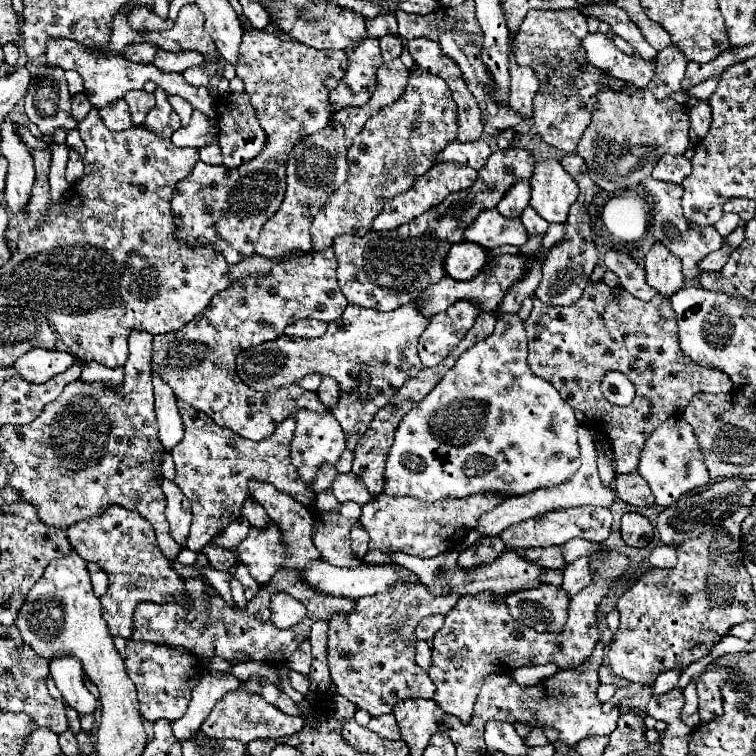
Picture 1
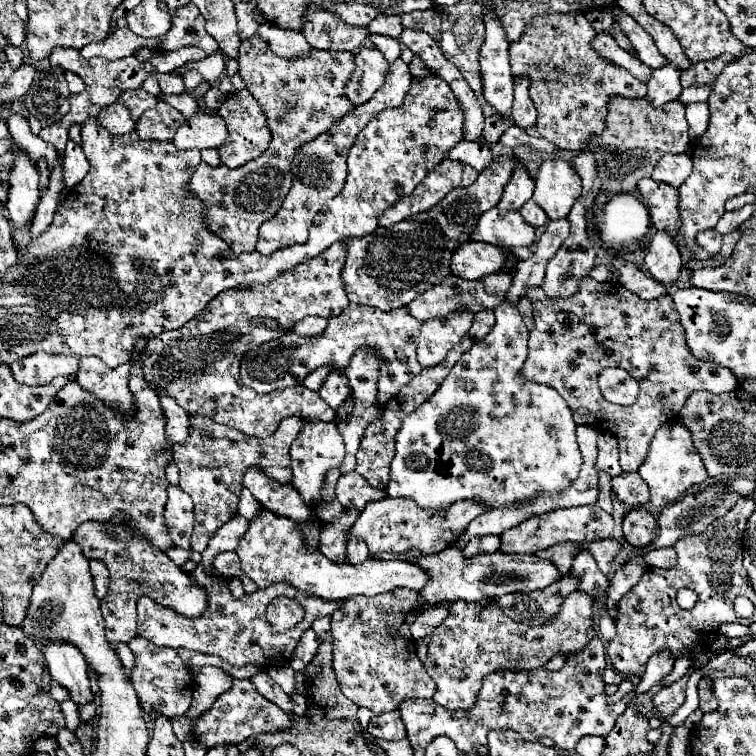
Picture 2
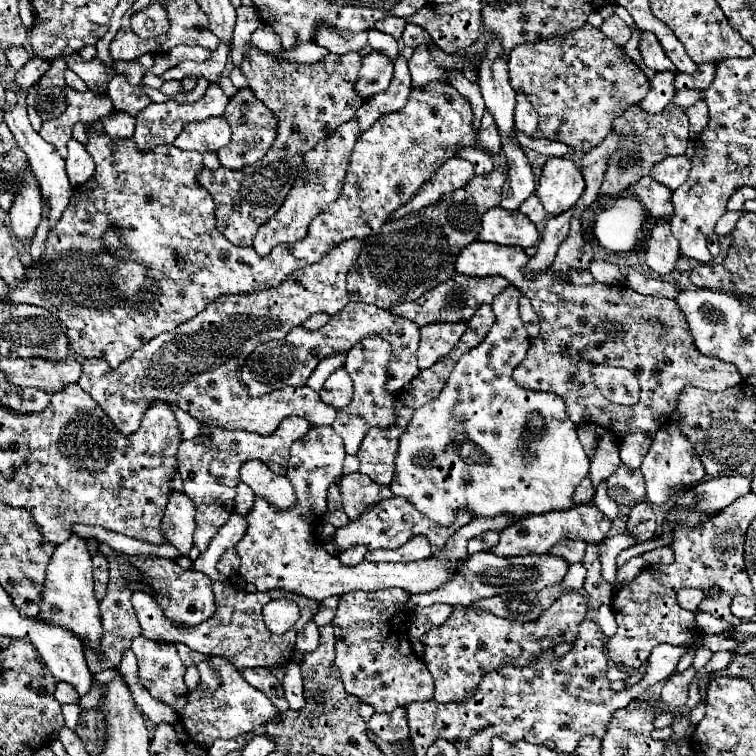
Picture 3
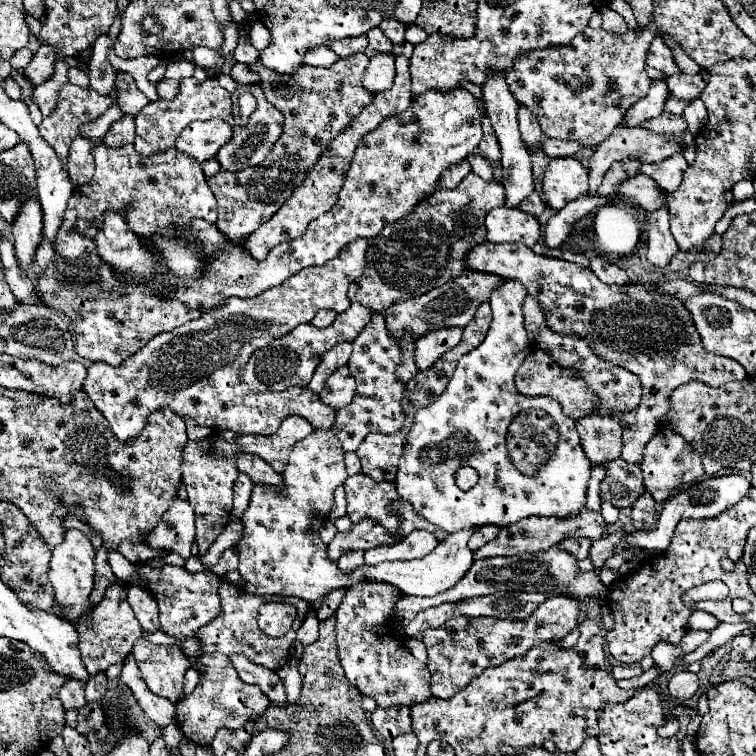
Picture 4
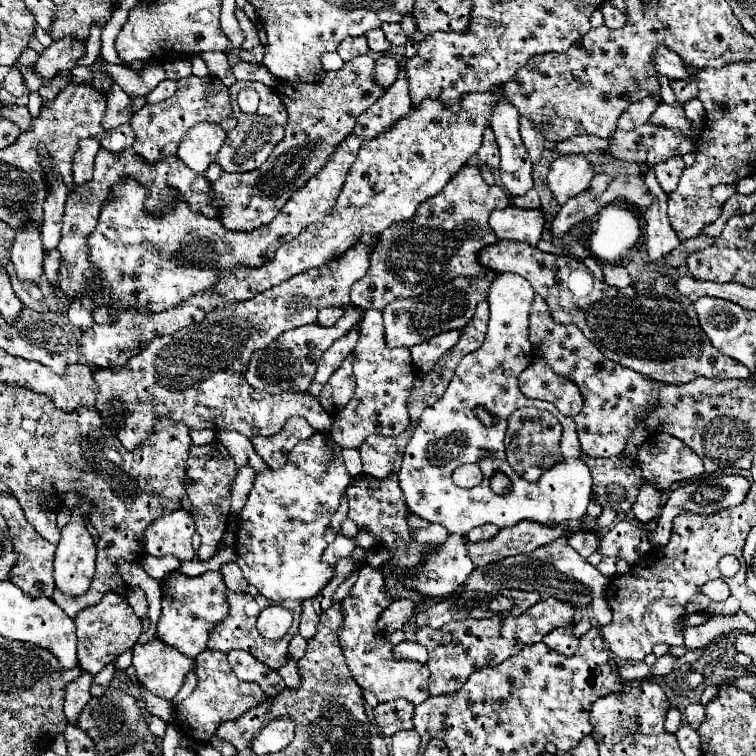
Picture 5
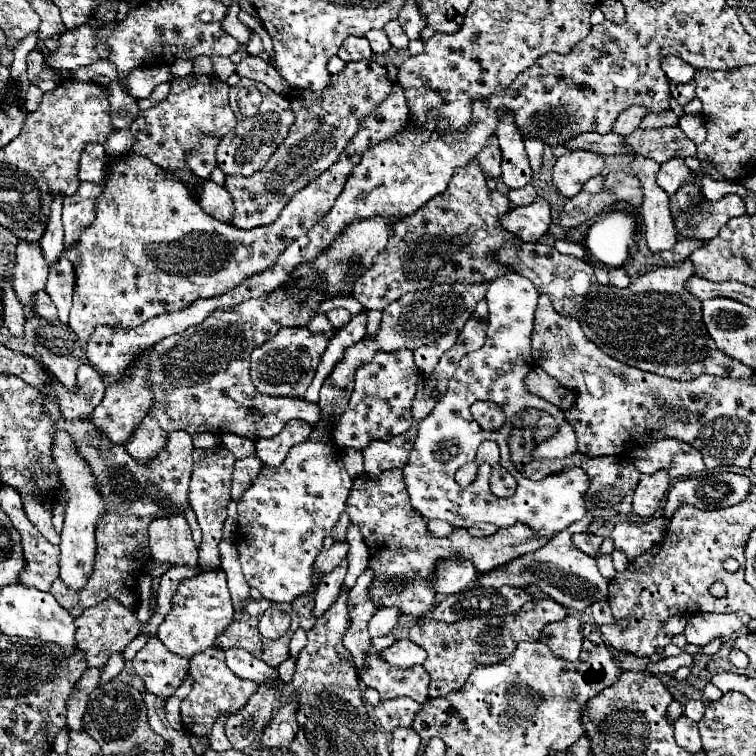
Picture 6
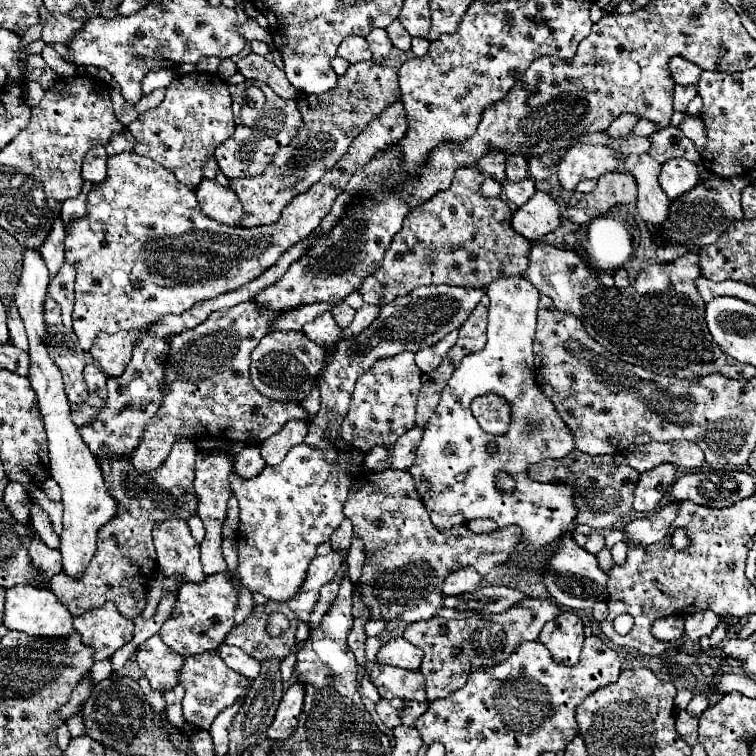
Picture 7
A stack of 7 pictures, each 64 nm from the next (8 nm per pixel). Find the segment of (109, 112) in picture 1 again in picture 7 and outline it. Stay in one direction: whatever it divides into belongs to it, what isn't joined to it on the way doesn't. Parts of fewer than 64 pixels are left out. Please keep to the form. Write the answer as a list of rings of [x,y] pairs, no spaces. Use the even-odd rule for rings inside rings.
[[[116,134],[112,136],[110,140],[110,146],[106,148],[106,152],[112,156],[112,154],[120,154],[120,152],[126,152],[130,146],[132,146],[132,138],[128,134]],[[112,146],[112,148],[110,148]],[[114,150],[114,152],[112,152]]]

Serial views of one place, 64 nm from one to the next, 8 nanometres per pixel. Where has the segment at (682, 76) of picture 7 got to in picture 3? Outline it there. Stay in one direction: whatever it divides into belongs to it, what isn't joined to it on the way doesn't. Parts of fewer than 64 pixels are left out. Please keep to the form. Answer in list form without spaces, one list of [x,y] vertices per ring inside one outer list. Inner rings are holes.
[[[640,32],[640,54],[650,70],[674,70],[674,64],[668,60],[660,42],[650,32]]]

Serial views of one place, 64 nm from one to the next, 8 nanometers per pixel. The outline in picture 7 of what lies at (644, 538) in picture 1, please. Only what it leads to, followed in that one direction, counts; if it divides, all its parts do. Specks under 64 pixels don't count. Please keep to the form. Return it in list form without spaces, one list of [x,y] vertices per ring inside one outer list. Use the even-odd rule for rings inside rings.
[[[660,464],[652,472],[642,472],[634,490],[634,510],[652,512],[660,504],[662,496],[676,480],[676,468],[672,464]]]

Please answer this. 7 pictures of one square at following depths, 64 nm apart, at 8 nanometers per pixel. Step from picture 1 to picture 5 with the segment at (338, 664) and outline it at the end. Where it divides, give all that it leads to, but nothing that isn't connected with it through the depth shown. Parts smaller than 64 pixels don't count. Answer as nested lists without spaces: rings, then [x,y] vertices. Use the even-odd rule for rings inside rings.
[[[364,564],[360,568],[356,584],[352,586],[350,594],[340,604],[342,616],[344,616],[344,622],[338,632],[340,648],[356,684],[362,690],[374,692],[378,702],[404,698],[412,704],[420,704],[428,700],[430,696],[428,694],[428,666],[426,664],[422,666],[420,662],[412,662],[412,660],[396,660],[392,656],[394,646],[386,640],[384,632],[376,630],[376,620],[380,618],[380,612],[388,608],[388,604],[392,604],[392,598],[386,592],[384,576],[378,570]]]

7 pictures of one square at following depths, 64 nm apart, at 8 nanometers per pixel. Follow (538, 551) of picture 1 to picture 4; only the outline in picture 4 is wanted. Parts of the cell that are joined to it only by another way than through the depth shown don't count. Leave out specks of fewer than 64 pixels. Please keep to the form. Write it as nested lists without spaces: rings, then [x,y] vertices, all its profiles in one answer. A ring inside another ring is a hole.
[[[564,538],[560,542],[560,548],[564,548],[566,552],[572,552],[576,560],[584,560],[584,556],[588,556],[588,550],[590,550],[590,540],[588,538]]]

